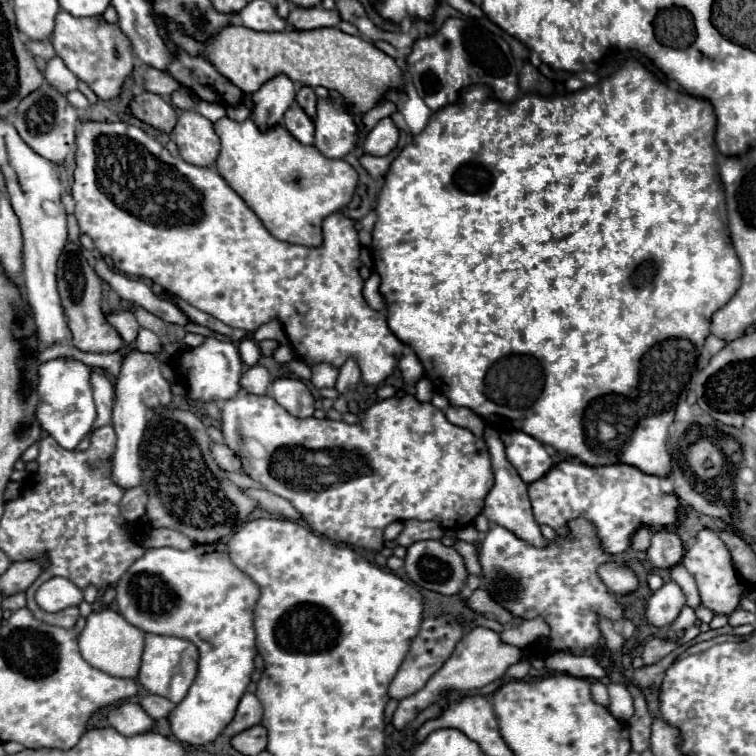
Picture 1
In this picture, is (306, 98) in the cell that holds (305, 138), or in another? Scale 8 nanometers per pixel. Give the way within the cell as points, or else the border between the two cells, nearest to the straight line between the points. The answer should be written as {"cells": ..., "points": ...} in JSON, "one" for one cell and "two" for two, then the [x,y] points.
{"cells":"two","points":[[296,101],[304,109],[304,112],[306,112],[306,114],[308,114],[308,116],[310,116],[310,118],[313,119]]}

